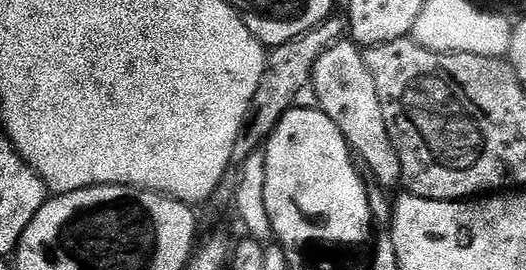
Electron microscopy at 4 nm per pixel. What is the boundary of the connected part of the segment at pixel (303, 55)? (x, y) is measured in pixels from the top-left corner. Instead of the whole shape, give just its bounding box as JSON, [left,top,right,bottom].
[232,16,345,163]

